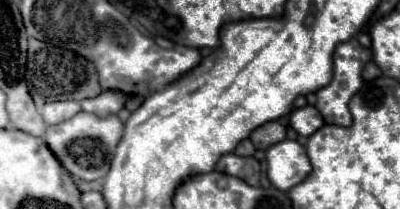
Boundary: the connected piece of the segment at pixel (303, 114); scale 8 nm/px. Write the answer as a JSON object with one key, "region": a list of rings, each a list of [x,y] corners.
{"region":[[[305,105],[291,113],[291,127],[299,135],[305,135],[305,137],[315,133],[319,127],[323,127],[323,123],[325,123],[323,117],[317,113],[317,109],[313,105]]]}

